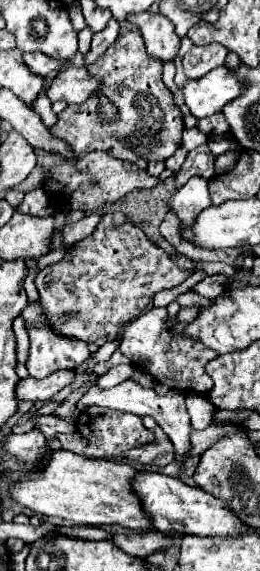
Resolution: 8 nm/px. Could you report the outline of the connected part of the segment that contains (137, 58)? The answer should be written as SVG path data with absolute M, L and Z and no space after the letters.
M133 30L119 36L101 58L87 66L87 70L91 72L91 76L103 80L103 96L107 96L117 108L119 118L109 124L103 122L97 116L97 96L83 104L67 106L57 116L59 120L55 122L51 132L67 140L77 158L83 158L93 150L103 150L127 162L137 162L141 156L147 162L157 162L167 160L181 146L181 132L185 128L181 110L179 106L175 106L171 92L161 80L163 66L153 56L147 56L141 32Z

